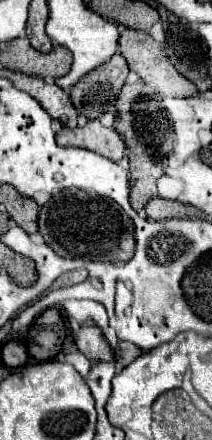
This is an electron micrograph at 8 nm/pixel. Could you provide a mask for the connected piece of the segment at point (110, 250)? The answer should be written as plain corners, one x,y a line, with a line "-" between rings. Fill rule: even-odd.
61,191
39,209
39,233
61,257
93,261
127,261
135,251
133,223
115,201
91,199
81,191

